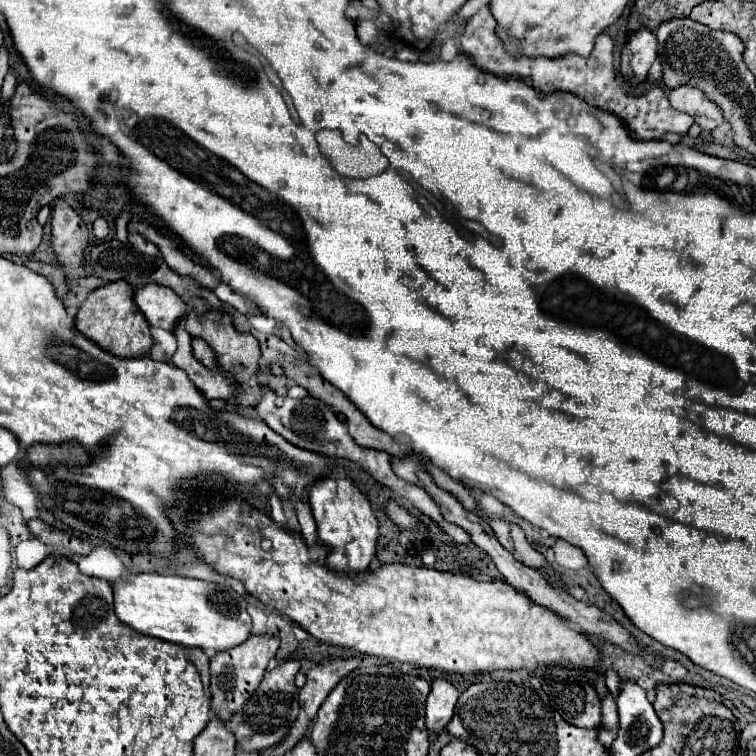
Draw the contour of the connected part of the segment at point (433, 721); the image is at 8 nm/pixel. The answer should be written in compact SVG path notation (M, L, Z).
M434 680L428 700L426 700L426 728L430 734L440 734L450 718L454 716L454 708L458 702L458 690L446 680Z

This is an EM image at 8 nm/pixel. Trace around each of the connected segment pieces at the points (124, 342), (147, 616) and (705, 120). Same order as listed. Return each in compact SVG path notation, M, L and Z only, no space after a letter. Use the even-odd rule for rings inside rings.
M122 280L110 282L88 294L88 298L82 302L76 314L76 328L86 338L96 342L100 348L120 358L146 356L154 344L154 338L150 334L150 324L146 322L144 314L138 310L134 302L134 290L128 282Z
M128 574L122 580L112 582L114 588L114 608L116 616L130 628L156 636L182 646L214 648L218 652L230 650L252 636L252 618L248 614L248 602L236 590L226 588L218 582L186 578L186 576L160 576L160 574Z
M678 86L678 88L674 88L668 94L668 100L670 100L672 108L694 116L696 124L702 130L714 130L716 126L726 122L722 110L718 110L718 106L714 106L714 102L710 102L706 98L706 94L702 94L702 90L694 88L694 86Z

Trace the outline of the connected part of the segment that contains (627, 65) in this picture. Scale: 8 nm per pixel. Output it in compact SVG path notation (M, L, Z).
M638 30L638 34L630 34L622 48L620 72L634 80L644 80L652 62L656 60L658 42L652 30Z

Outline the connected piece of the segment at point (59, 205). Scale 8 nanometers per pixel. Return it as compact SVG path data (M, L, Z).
M56 198L52 204L52 244L58 262L64 266L70 290L78 292L76 278L86 274L82 268L82 252L88 244L88 228L64 198Z

